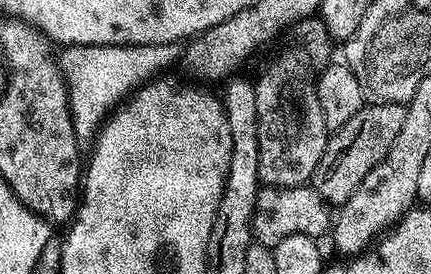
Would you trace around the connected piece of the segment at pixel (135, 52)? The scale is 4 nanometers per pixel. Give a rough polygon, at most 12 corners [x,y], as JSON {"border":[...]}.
{"border":[[68,44],[57,63],[90,141],[180,59],[174,44]]}

